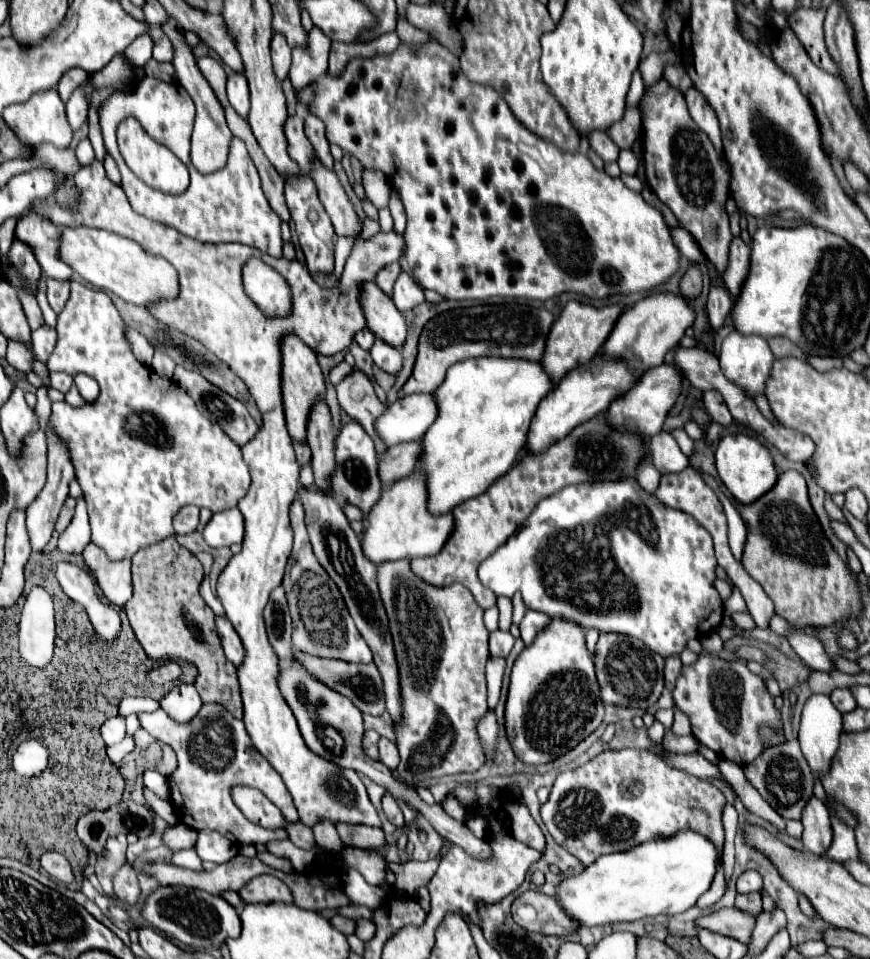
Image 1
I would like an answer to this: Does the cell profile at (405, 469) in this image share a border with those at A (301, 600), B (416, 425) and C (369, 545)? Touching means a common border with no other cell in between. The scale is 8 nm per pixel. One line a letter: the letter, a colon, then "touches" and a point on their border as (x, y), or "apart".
A: apart
B: touches (400, 443)
C: touches (398, 479)

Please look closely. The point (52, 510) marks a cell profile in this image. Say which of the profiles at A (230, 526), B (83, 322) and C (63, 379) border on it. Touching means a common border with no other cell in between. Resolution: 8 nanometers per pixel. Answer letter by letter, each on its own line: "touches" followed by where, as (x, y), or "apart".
A: apart
B: touches (65, 445)
C: apart

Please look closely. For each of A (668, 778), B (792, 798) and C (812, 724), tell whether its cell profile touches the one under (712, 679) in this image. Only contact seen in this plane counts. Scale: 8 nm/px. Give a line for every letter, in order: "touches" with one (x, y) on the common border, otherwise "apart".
A: apart
B: touches (756, 757)
C: apart

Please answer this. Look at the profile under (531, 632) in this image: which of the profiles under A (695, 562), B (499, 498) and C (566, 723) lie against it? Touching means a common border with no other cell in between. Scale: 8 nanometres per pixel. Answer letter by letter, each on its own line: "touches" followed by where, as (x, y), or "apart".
A: touches (541, 612)
B: apart
C: touches (540, 632)

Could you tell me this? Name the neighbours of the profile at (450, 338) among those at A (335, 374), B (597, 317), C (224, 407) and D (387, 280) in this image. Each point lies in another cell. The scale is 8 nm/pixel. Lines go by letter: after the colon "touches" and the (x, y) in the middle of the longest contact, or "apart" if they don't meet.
A: apart
B: touches (546, 337)
C: apart
D: apart

